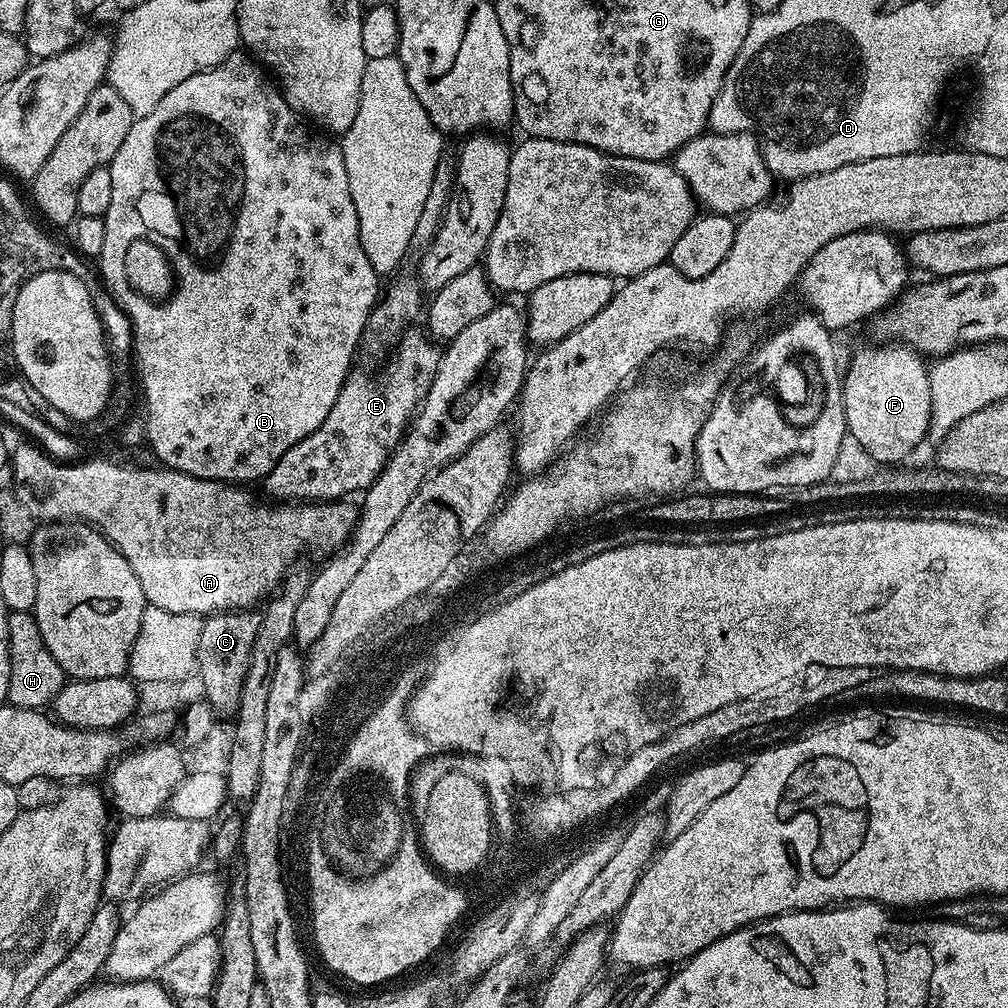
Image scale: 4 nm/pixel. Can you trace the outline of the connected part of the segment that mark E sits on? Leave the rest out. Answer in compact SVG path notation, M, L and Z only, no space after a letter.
M423 331L411 332L395 345L388 372L377 376L349 372L326 422L278 458L262 481L273 501L332 502L347 497L347 492L366 490L376 481L424 403L440 365L441 349Z

